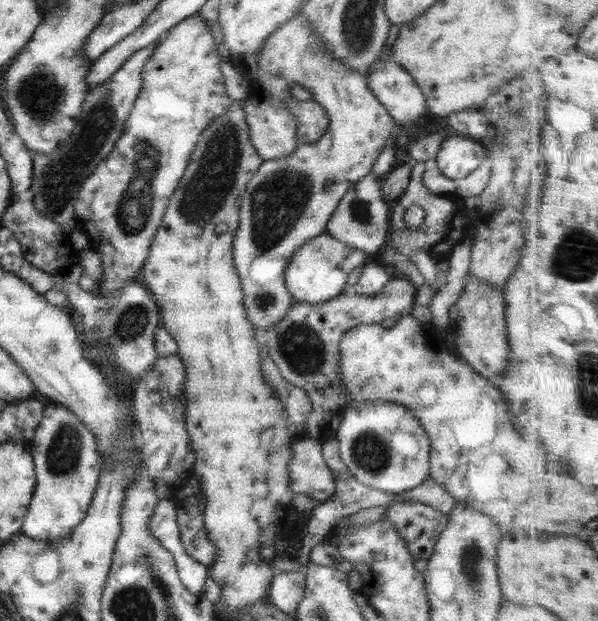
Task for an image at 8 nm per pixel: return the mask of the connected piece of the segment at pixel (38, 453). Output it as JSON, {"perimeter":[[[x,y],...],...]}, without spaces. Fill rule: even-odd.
{"perimeter":[[[46,402],[34,437],[26,441],[32,462],[36,487],[21,527],[23,535],[36,541],[57,543],[82,524],[100,480],[100,454],[95,435],[63,405]]]}

